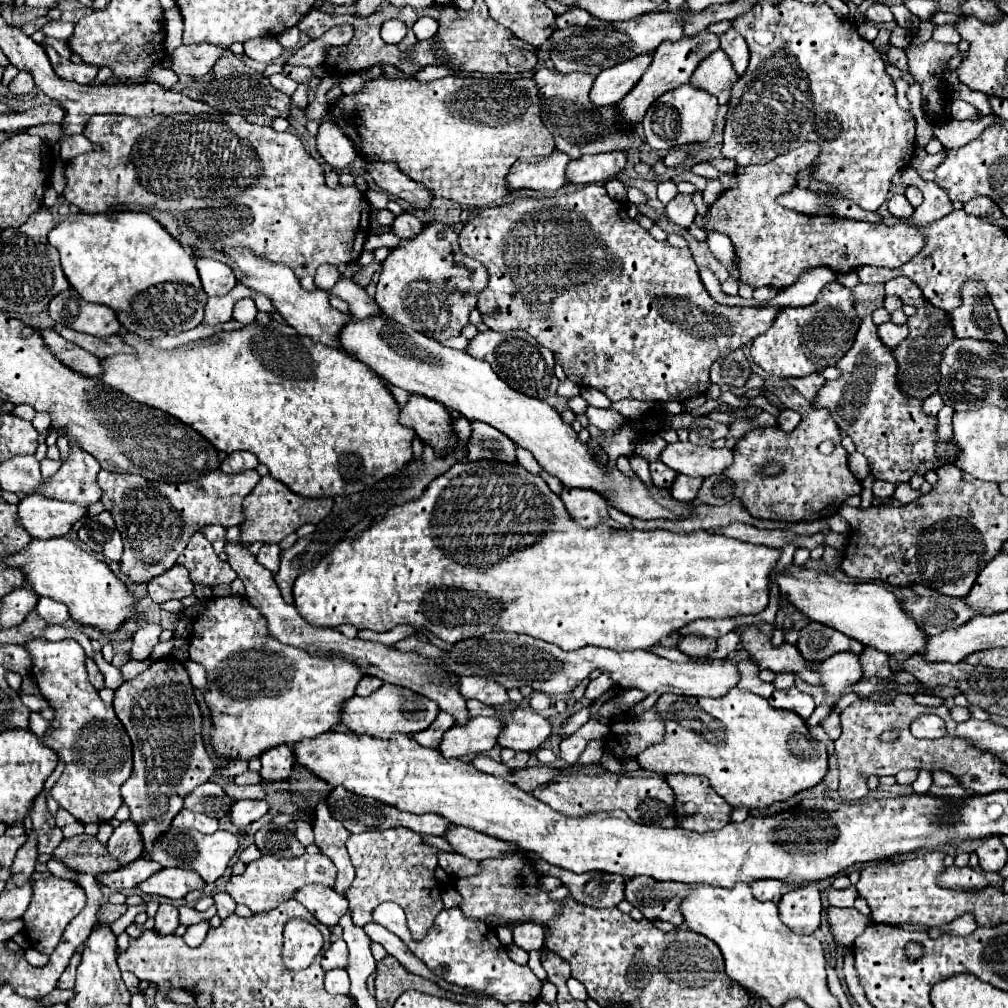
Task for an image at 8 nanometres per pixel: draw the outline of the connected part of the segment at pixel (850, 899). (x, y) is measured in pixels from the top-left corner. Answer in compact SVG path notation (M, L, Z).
M854 886L846 888L846 890L830 890L828 892L828 902L832 906L842 906L842 908L852 908L854 906L854 900L858 898L858 892Z

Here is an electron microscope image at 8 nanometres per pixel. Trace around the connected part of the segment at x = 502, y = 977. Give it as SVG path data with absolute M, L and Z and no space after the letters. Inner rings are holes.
M382 902L374 910L374 922L382 924L386 930L392 930L392 934L396 934L418 958L422 958L424 964L432 968L434 974L442 976L450 984L492 994L492 998L496 998L502 1004L536 1002L540 998L540 990L544 982L538 980L528 966L518 966L508 958L494 928L490 928L486 922L464 918L460 908L442 910L436 916L434 924L430 926L428 934L420 942L414 942L406 926L406 914L398 904Z

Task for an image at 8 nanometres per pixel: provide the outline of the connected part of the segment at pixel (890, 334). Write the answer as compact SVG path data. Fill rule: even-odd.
M886 322L886 324L878 326L878 336L888 348L896 348L908 336L908 326L906 324L898 326L894 322Z

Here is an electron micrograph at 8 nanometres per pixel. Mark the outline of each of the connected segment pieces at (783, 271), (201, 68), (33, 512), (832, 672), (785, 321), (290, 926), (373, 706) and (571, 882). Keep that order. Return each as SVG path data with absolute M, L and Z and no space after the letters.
M808 142L768 164L748 166L746 174L738 176L738 186L726 190L708 208L706 216L696 216L698 226L730 236L740 266L740 280L750 288L772 286L780 290L794 284L804 270L816 266L826 266L834 272L850 272L864 264L900 268L924 248L920 228L904 222L884 226L836 216L808 216L776 204L780 194L796 186L796 174L808 168L818 152L820 148Z
M190 44L172 52L172 70L178 76L200 78L212 70L218 58L226 52L224 46L214 44Z
M44 494L22 496L18 502L18 524L40 540L64 536L72 530L74 522L86 516L88 510L74 502L44 498Z
M840 652L830 656L828 660L820 662L818 672L822 676L822 688L826 690L826 700L822 706L814 710L814 714L806 720L808 726L820 724L832 710L834 702L846 692L848 686L858 682L862 678L862 664L858 654L852 652Z
M830 282L818 294L818 300L804 308L786 306L772 322L772 328L762 336L756 336L750 348L754 362L768 374L778 378L802 378L812 372L820 372L836 362L852 348L860 318L854 312L852 292L838 284Z
M290 920L284 924L284 962L292 970L306 968L322 950L322 934L306 920Z
M382 684L374 694L366 696L366 698L354 696L348 702L344 702L340 718L342 718L342 724L356 734L368 734L374 738L388 740L396 732L416 734L420 730L426 730L434 722L438 712L440 712L440 708L436 706L436 702L428 700L426 696L420 696L402 686Z
M538 860L534 864L536 872L542 876L556 876L570 890L570 896L592 908L612 908L624 900L624 878L606 872L590 872L590 874L572 874L566 870L558 870L552 864Z

